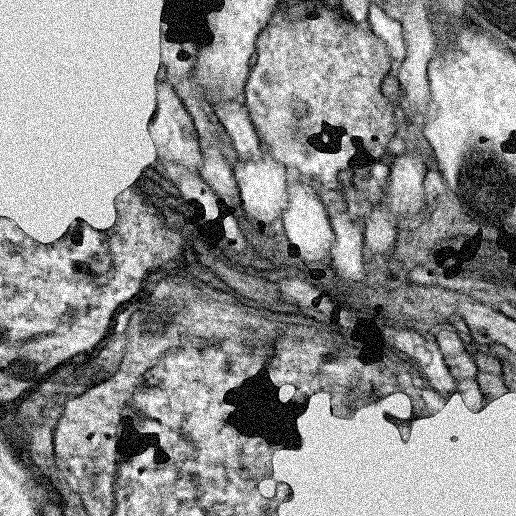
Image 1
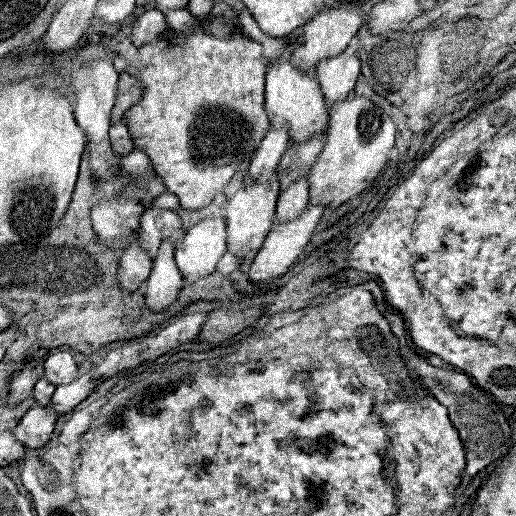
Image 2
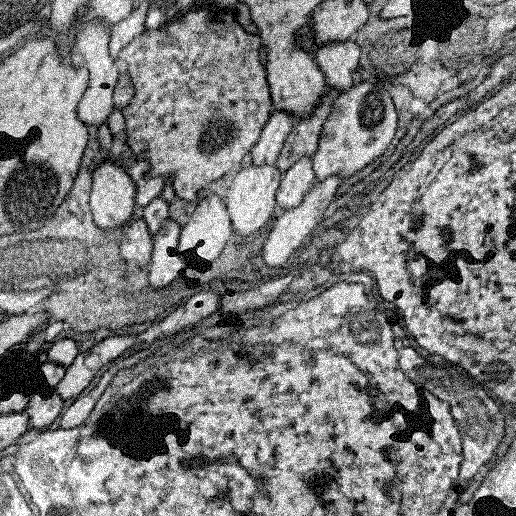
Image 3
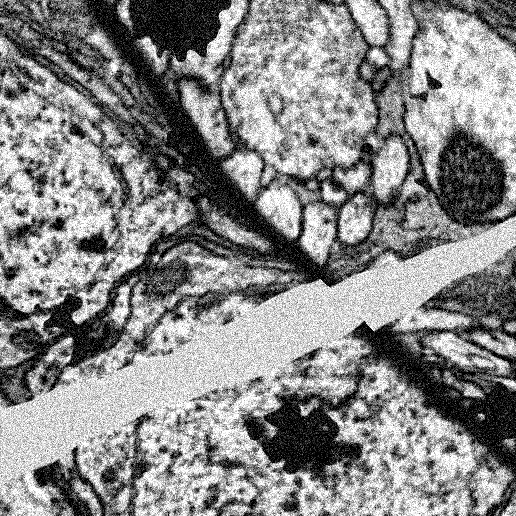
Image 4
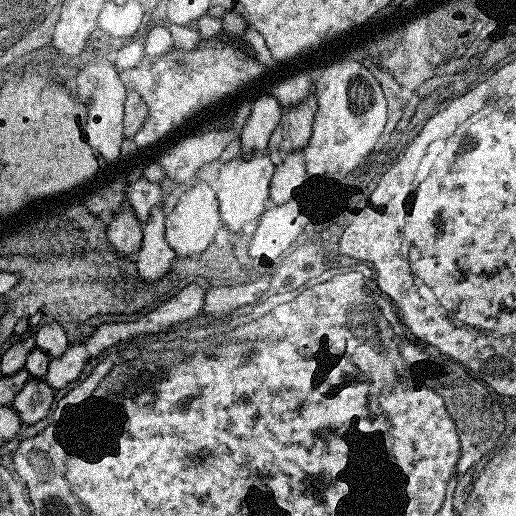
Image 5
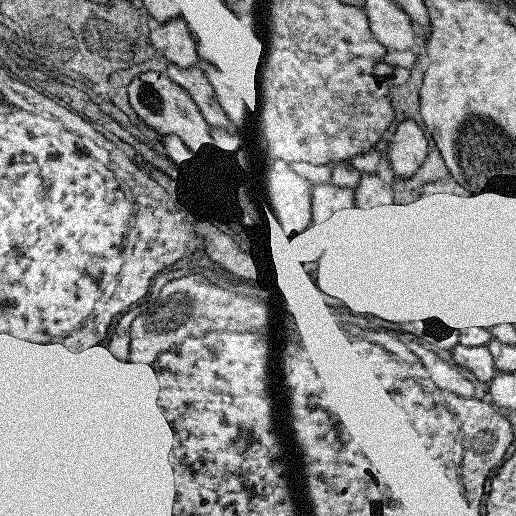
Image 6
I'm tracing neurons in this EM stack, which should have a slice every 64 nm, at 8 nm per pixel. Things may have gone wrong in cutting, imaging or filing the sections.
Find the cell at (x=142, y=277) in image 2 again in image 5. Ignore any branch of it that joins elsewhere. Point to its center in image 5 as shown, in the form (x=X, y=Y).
(x=124, y=232)

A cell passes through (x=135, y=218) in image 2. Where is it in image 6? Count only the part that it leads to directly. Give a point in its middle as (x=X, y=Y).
(x=408, y=148)

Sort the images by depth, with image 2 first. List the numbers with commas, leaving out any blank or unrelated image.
2, 5, 3, 1, 4, 6

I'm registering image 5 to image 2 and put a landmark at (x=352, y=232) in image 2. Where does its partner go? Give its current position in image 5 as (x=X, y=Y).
(x=347, y=221)

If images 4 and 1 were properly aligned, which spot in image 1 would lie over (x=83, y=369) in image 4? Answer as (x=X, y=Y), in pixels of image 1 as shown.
(x=83, y=401)

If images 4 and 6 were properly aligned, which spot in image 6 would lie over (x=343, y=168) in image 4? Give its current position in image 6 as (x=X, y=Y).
(x=357, y=160)

